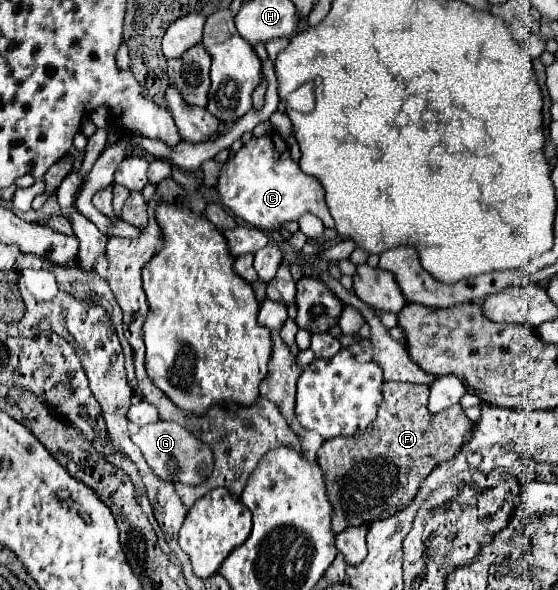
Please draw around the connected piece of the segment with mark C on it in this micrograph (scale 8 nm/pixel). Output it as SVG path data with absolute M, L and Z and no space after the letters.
M278 133L252 137L244 143L234 159L224 163L218 193L222 203L230 207L236 217L262 231L268 231L280 223L298 221L304 213L316 215L328 229L334 227L332 215L324 203L324 189L320 187L320 181L300 171L290 157L288 145Z

